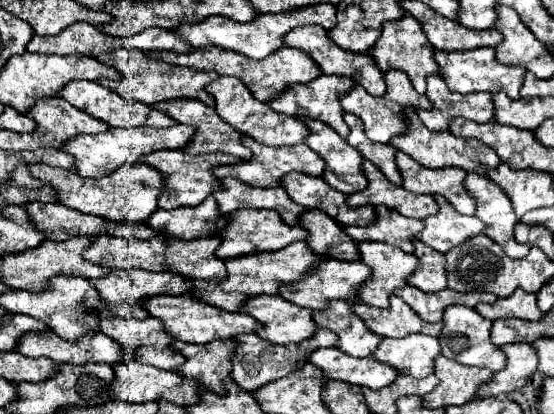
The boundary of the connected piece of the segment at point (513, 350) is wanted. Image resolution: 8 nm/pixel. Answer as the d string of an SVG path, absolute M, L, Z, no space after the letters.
M506 344L506 346L502 346L502 350L506 352L508 364L502 372L498 372L494 376L494 384L486 384L486 388L482 388L482 398L520 390L538 368L538 354L536 354L534 346Z

